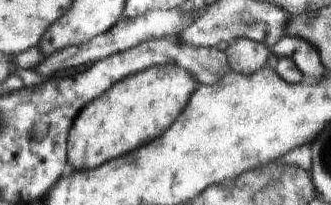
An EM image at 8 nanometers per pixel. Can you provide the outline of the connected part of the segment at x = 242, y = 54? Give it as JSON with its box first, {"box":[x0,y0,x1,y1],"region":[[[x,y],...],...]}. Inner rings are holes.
{"box":[224,38,272,75],"region":[[[239,38],[224,51],[229,67],[245,75],[254,74],[267,66],[269,52],[272,52],[270,48],[247,38]]]}

